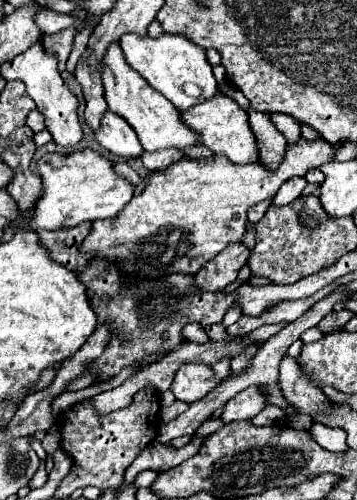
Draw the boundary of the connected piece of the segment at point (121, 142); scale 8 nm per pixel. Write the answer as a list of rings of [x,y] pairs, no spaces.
[[[110,110],[102,118],[102,126],[96,132],[96,140],[100,142],[102,148],[106,148],[108,152],[112,152],[116,156],[136,158],[136,156],[142,156],[142,152],[144,152],[132,126],[122,116],[118,116]]]

